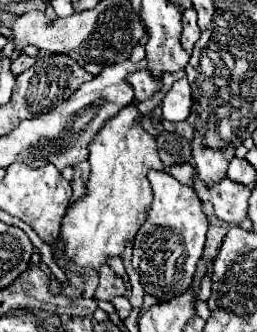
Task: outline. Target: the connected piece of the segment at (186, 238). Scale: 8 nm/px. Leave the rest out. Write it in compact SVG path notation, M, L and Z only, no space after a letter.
M156 169L148 173L148 181L152 185L154 203L148 211L146 221L136 233L132 267L138 271L144 291L158 301L166 301L190 287L204 251L208 219L202 211L202 201L192 187L182 185L166 171Z

